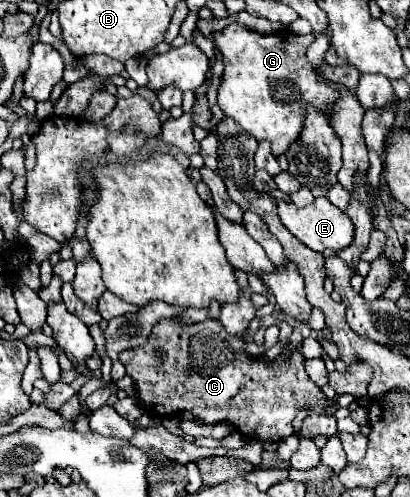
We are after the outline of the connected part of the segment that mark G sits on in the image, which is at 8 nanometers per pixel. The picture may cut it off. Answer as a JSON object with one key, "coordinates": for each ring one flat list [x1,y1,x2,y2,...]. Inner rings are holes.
{"coordinates":[[231,23,213,33,215,49,225,67,219,83,219,109,225,117,235,119,257,141,267,139,271,151,277,155,285,153,289,143,299,137,307,103,325,111,337,97,337,91,315,75,305,55,311,41,313,35,299,37,287,31,261,35,239,23]]}

